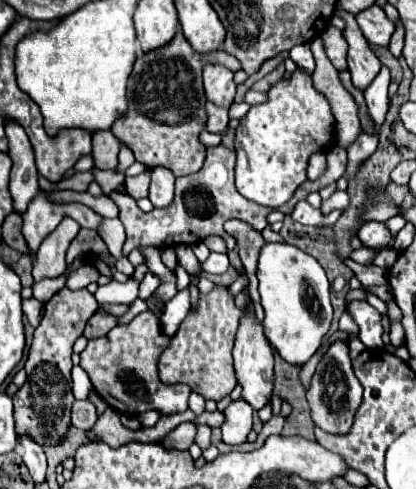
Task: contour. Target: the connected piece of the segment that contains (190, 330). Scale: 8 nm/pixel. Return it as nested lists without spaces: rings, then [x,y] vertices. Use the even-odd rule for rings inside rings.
[[[217,285],[209,295],[199,297],[199,307],[195,315],[187,315],[175,333],[171,345],[163,351],[159,359],[159,377],[163,383],[187,383],[193,391],[201,393],[205,399],[219,401],[233,391],[237,385],[233,369],[233,343],[239,327],[239,317],[243,309],[237,309],[233,297],[225,287]]]

